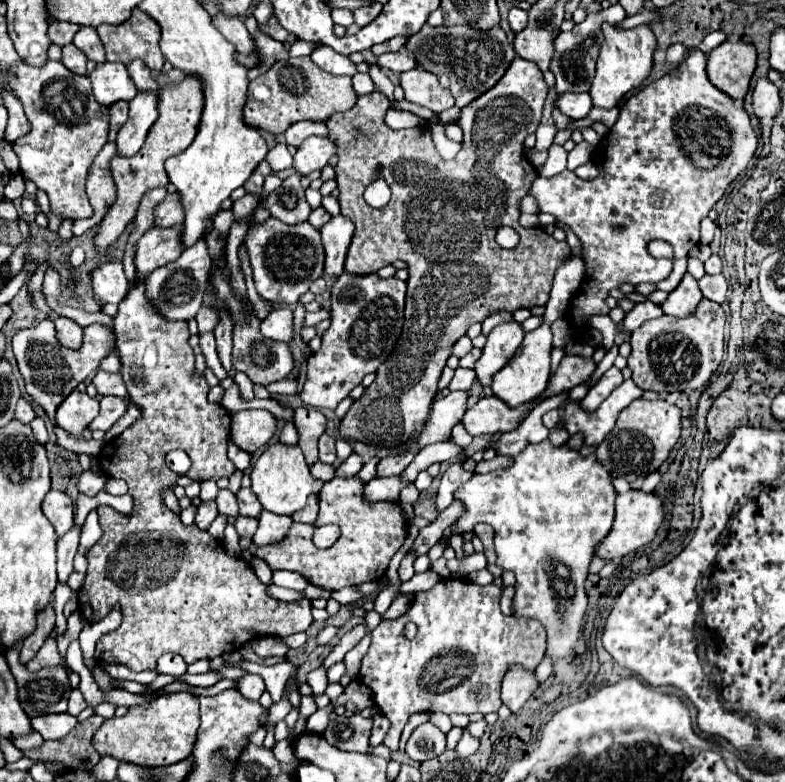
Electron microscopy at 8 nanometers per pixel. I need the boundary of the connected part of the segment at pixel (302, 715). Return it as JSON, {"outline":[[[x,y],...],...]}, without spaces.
{"outline":[[[301,697],[301,707],[299,707],[299,721],[297,721],[297,733],[305,731],[305,721],[309,715],[313,715],[317,711],[317,705],[313,701],[313,697]]]}

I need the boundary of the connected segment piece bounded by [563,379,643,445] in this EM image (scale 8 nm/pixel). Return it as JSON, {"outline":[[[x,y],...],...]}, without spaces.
{"outline":[[[625,379],[593,413],[583,413],[579,403],[569,403],[563,409],[565,429],[569,431],[569,435],[583,433],[585,445],[599,445],[605,435],[615,427],[619,413],[641,395],[643,389],[639,389],[633,379]]]}

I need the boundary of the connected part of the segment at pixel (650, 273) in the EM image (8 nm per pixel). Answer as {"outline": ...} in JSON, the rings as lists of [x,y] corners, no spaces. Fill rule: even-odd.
{"outline":[[[695,49],[675,71],[627,99],[617,123],[599,143],[599,177],[583,181],[573,171],[563,171],[551,179],[537,177],[531,187],[531,195],[539,199],[539,211],[551,213],[557,221],[567,223],[581,241],[585,277],[565,313],[575,335],[583,335],[589,329],[589,317],[609,313],[605,299],[613,289],[623,283],[659,283],[669,277],[673,261],[687,257],[689,251],[697,247],[701,219],[707,217],[711,207],[723,197],[729,183],[747,167],[757,149],[757,135],[753,133],[747,111],[709,83],[705,61],[707,55],[701,49]],[[655,239],[667,241],[673,247],[671,259],[655,259],[647,251],[649,241]]]}

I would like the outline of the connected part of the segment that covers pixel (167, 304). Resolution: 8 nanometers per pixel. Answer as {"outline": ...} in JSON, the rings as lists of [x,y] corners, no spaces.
{"outline":[[[201,239],[201,243],[195,243],[195,247],[191,247],[191,251],[183,251],[175,263],[159,267],[159,271],[153,271],[151,275],[145,277],[147,301],[153,307],[157,307],[167,321],[195,319],[195,315],[203,305],[203,287],[207,287],[209,269],[211,269],[211,257],[207,255],[205,239]]]}

